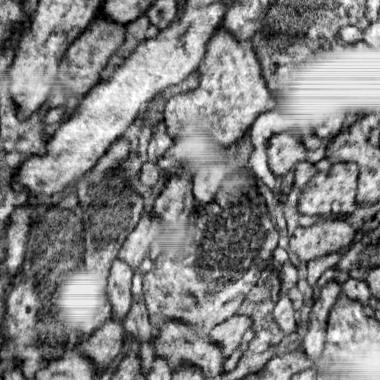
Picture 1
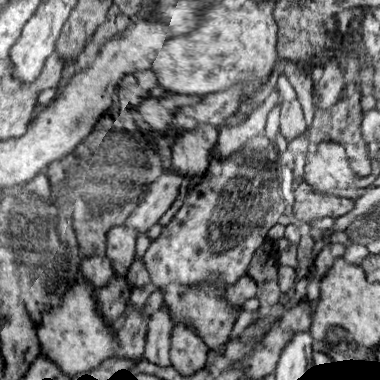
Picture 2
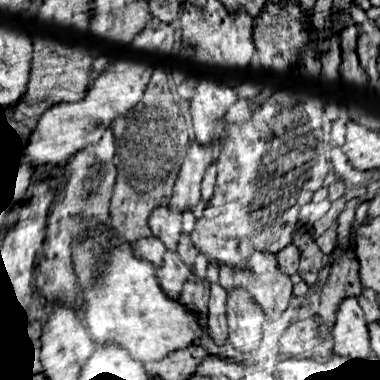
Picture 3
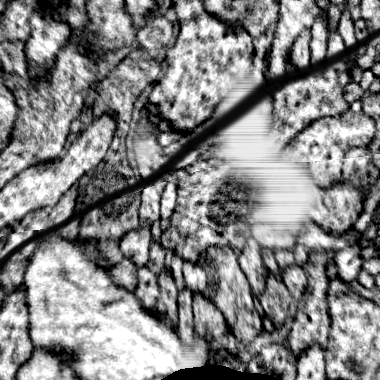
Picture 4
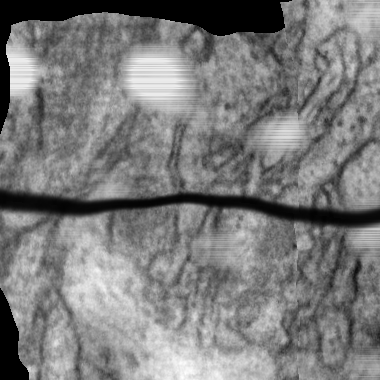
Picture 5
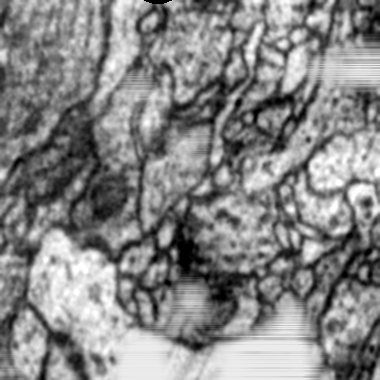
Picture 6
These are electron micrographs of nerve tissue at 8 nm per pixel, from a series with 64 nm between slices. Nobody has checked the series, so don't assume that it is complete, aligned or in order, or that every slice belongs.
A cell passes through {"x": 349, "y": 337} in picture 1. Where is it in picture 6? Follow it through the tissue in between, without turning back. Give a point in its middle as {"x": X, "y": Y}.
{"x": 355, "y": 309}

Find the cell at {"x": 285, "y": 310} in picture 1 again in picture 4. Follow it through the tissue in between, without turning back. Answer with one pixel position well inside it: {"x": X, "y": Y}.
{"x": 296, "y": 281}

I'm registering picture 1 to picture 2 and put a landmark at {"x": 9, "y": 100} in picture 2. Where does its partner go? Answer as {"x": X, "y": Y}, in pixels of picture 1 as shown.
{"x": 23, "y": 119}

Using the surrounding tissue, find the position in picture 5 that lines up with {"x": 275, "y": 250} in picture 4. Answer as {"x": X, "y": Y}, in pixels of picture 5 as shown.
{"x": 311, "y": 255}

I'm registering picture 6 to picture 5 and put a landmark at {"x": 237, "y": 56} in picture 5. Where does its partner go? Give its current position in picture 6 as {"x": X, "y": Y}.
{"x": 194, "y": 34}

